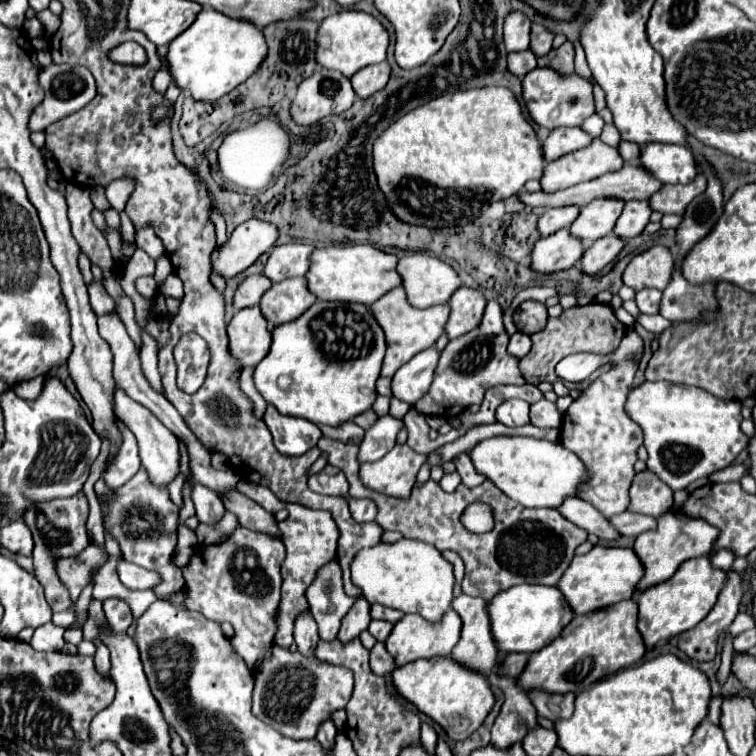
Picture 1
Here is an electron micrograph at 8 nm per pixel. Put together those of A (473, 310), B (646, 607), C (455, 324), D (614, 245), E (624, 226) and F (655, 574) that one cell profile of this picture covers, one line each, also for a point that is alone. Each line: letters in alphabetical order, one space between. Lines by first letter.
A C
B
D
E
F

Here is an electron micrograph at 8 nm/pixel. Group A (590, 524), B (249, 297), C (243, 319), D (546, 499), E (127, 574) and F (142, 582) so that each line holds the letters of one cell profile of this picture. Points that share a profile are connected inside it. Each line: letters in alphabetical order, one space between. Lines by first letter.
A
B
C
D
E F

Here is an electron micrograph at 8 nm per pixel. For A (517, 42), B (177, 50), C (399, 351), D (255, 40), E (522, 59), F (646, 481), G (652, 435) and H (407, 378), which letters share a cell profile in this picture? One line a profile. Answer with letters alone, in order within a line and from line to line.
A
B D
C
E
F
G
H

